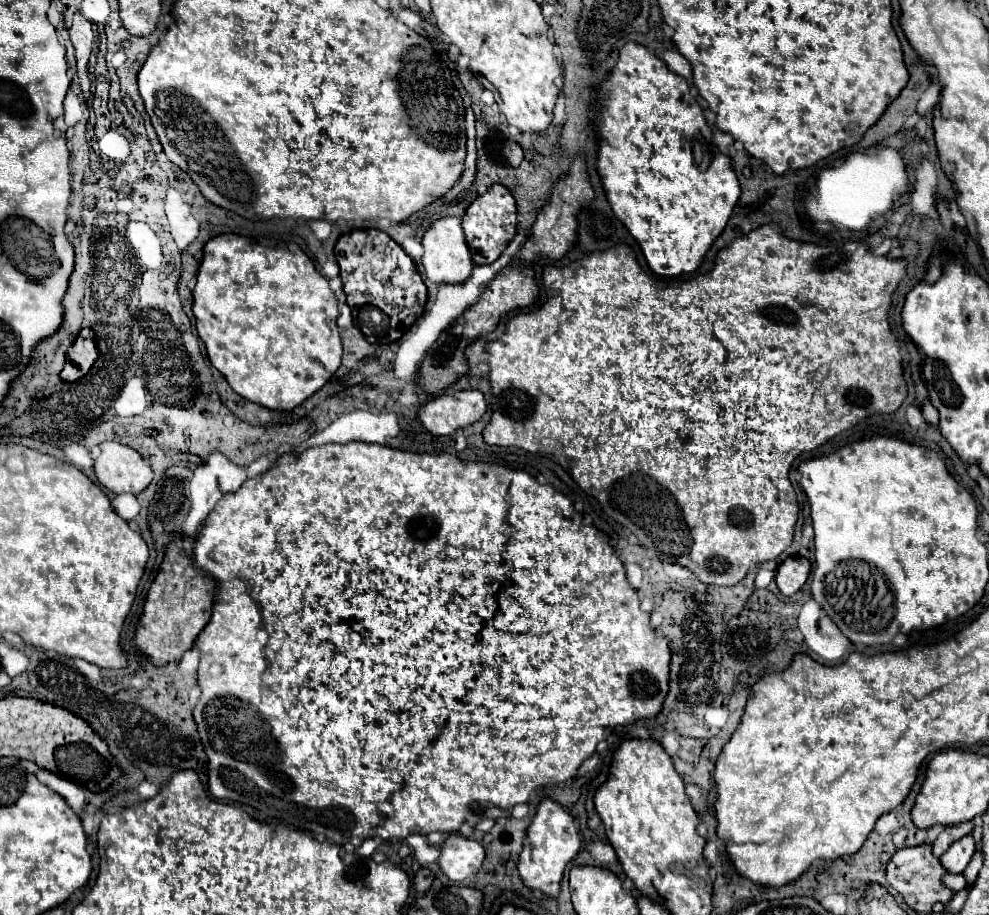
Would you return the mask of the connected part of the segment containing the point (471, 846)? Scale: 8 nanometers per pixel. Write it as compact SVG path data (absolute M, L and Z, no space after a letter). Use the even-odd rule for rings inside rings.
M448 836L440 846L438 866L452 882L462 882L480 870L482 860L484 848L476 840L468 840L464 836Z

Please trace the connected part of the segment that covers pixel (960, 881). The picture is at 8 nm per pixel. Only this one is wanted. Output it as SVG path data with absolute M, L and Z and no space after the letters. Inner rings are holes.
M946 874L946 876L942 878L942 882L944 882L948 888L952 888L954 892L966 888L966 878L964 878L964 874Z

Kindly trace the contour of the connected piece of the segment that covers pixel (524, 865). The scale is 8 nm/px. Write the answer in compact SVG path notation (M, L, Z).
M544 798L524 836L522 854L518 860L518 872L522 876L522 882L528 888L536 888L546 896L558 896L564 868L578 854L578 850L580 838L574 826L574 818L558 802L554 802L552 798Z

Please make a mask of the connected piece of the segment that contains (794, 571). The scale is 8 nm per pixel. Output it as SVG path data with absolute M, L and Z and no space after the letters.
M802 556L786 558L776 572L776 584L784 596L796 594L810 576L810 562Z

